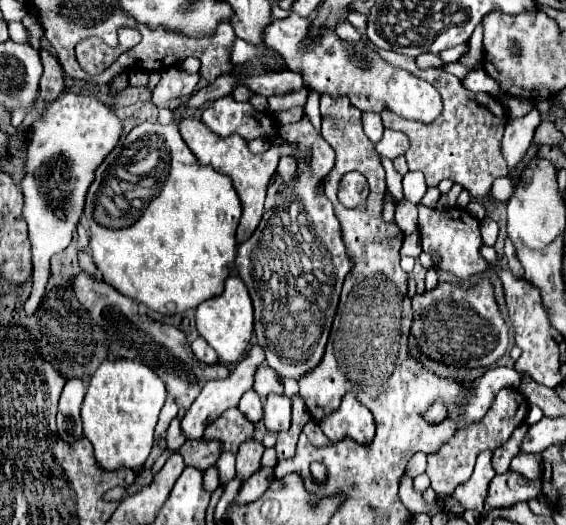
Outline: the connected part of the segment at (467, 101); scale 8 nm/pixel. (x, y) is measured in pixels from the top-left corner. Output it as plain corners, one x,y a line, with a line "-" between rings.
363,37
363,41
367,47
375,49
381,55
381,59
387,61
389,65
405,69
405,71
413,73
415,77
435,85
443,97
443,113
432,123
417,123
417,121
405,119
401,115
395,115
389,109
385,109
381,113
385,127
395,129
395,131
403,131
405,135
409,135
411,147
405,153
409,169
423,171
427,187
437,187
439,181
451,179
451,181
463,185
473,199
487,199
491,195
493,181
497,177
507,175
505,159
499,155
499,139
501,139
505,123
507,123
507,113
505,113
501,101
495,101
487,93
467,91
461,85
461,81
447,71
441,71
441,69
421,71
415,65
413,57
383,51
377,45
373,45
367,37

